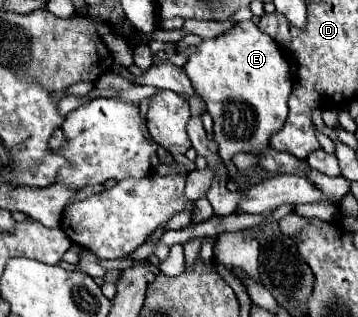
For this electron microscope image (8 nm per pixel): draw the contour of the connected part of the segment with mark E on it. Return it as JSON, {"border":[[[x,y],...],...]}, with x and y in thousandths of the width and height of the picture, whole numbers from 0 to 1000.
{"border":[[[707,66],[662,73],[617,117],[573,123],[561,142],[550,142],[550,167],[539,167],[517,199],[517,224],[539,281],[573,319],[578,350],[595,369],[595,438],[606,445],[606,483],[628,514],[640,514],[656,483],[718,483],[723,470],[746,464],[751,432],[791,401],[802,375],[802,312],[818,274],[807,205],[774,136],[746,104],[723,98]]]}

